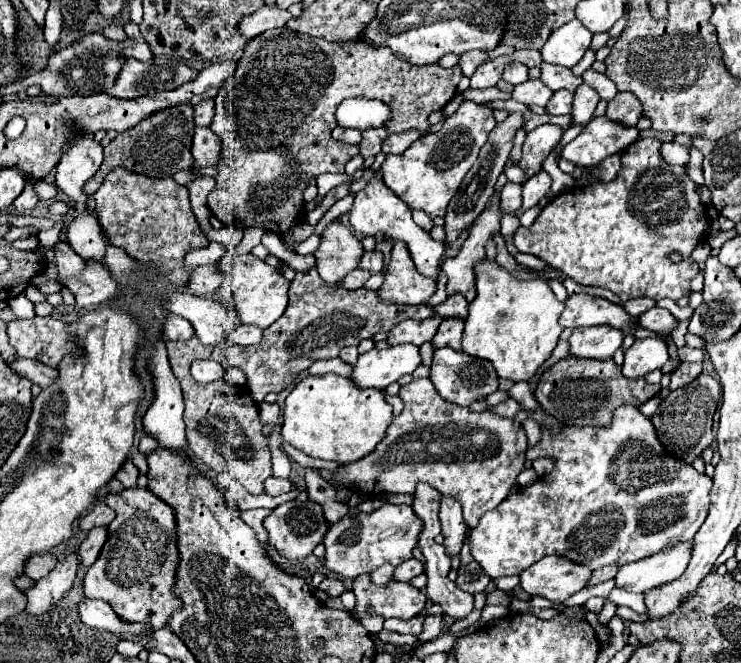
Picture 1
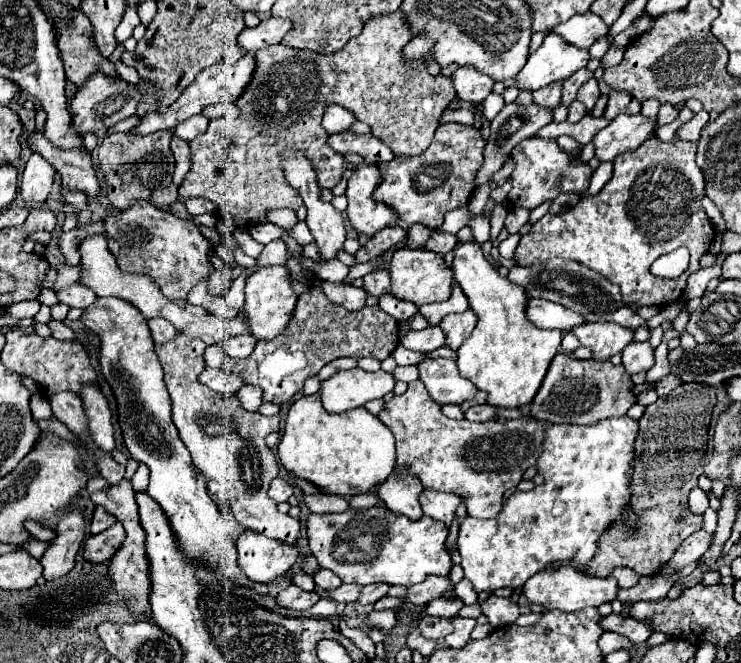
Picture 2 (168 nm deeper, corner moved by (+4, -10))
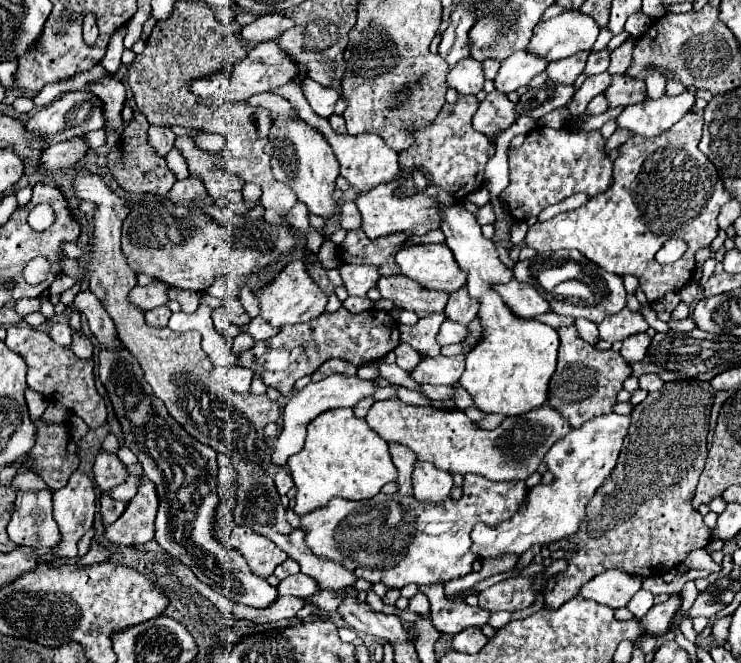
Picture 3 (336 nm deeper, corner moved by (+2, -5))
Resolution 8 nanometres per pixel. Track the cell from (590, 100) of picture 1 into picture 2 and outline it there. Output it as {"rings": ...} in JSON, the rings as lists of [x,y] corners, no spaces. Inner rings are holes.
{"rings":[[[592,77],[592,79],[588,79],[588,81],[580,87],[580,91],[578,91],[578,101],[584,103],[584,107],[588,107],[588,111],[592,111],[594,105],[596,105],[596,101],[598,101],[598,97],[600,97],[598,81]]]}

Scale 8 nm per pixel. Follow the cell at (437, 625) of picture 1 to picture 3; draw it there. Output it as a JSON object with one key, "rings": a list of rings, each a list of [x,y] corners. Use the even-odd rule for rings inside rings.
{"rings":[[[440,584],[422,586],[420,592],[424,592],[432,606],[432,624],[438,632],[444,634],[458,634],[464,628],[476,626],[482,628],[488,624],[490,612],[482,610],[480,606],[468,606],[466,602],[450,602],[440,592]]]}

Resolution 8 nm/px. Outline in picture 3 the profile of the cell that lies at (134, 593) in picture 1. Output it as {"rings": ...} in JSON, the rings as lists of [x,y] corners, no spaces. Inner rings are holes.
{"rings":[[[100,448],[94,462],[94,480],[100,486],[100,490],[106,492],[108,488],[118,486],[126,480],[126,468],[122,466],[116,454],[110,454]]]}

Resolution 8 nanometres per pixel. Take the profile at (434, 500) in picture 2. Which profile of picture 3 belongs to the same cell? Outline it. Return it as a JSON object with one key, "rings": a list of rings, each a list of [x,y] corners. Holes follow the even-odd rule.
{"rings":[[[416,460],[414,472],[412,472],[412,488],[414,488],[414,498],[420,502],[442,502],[450,496],[454,482],[452,476],[446,474],[444,470],[438,470],[432,462],[420,462]]]}

